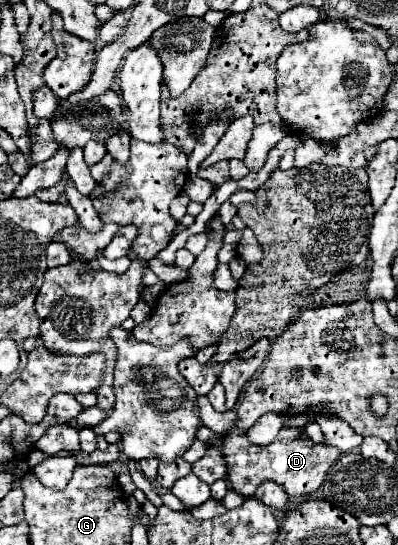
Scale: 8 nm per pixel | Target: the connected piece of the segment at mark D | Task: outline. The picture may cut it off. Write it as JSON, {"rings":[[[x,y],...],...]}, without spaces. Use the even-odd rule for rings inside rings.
{"rings":[[[233,427],[223,437],[223,447],[221,447],[225,461],[227,461],[227,467],[229,467],[229,483],[231,483],[233,491],[237,491],[245,497],[251,497],[255,493],[255,489],[263,481],[269,479],[269,481],[279,483],[289,497],[309,497],[309,495],[313,495],[321,487],[329,467],[339,461],[341,451],[337,447],[317,445],[311,439],[306,438],[308,436],[304,429],[282,428],[275,441],[261,447],[261,445],[255,445],[247,439],[245,429]]]}

